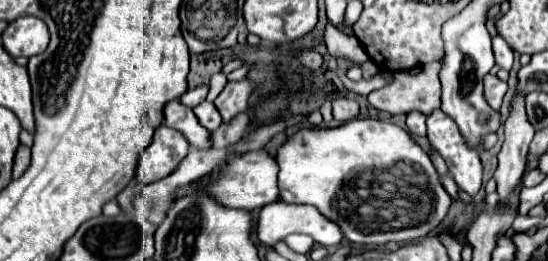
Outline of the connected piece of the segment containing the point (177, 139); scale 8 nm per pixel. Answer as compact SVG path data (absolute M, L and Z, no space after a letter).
M161 124L155 130L153 142L149 144L149 148L143 150L139 158L137 180L143 184L149 184L169 176L179 166L179 162L187 156L187 150L189 146L183 134Z

